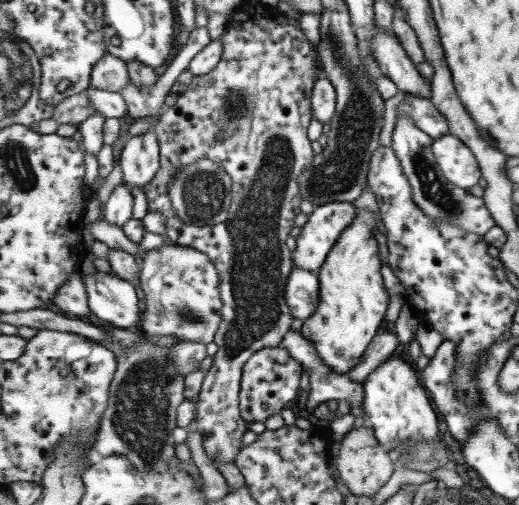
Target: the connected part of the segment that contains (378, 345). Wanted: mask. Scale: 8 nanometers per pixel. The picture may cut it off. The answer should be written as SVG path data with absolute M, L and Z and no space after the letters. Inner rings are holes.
M388 324L372 340L367 352L364 354L363 360L346 374L352 376L351 380L363 385L375 369L378 369L390 356L402 349L402 344L400 343L400 339L398 339L398 335L394 332L393 325Z

